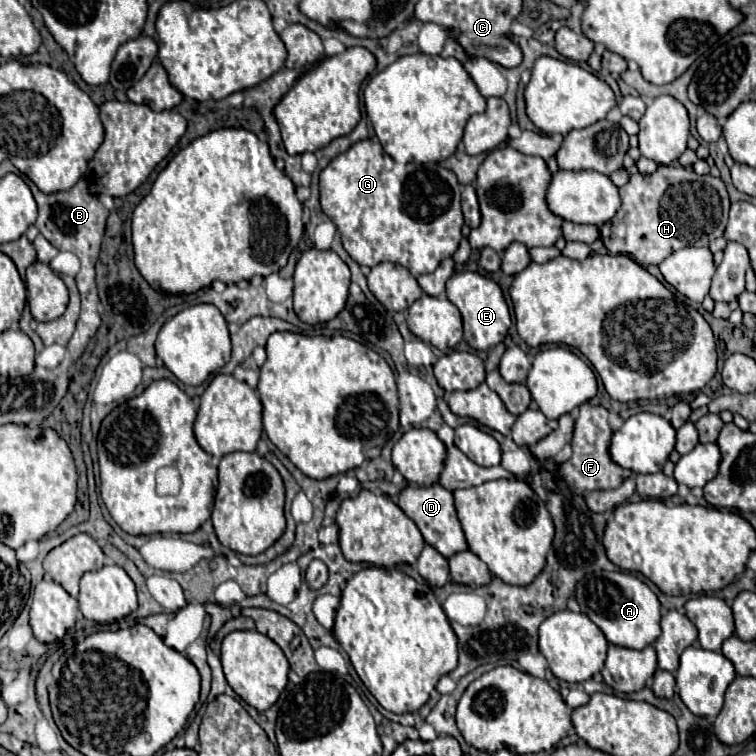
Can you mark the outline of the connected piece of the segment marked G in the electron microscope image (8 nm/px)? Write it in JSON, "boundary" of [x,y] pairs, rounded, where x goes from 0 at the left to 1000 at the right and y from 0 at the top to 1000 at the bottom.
{"boundary":[[[483,184],[483,187],[475,187],[470,189],[459,202],[443,208],[427,226],[425,226],[425,234],[422,234],[422,253],[425,253],[425,276],[427,282],[446,298],[448,308],[451,308],[451,319],[454,319],[454,327],[456,332],[464,337],[467,345],[472,345],[475,351],[488,351],[488,353],[496,353],[507,345],[517,345],[517,348],[525,348],[525,351],[533,351],[536,356],[544,358],[546,366],[554,366],[554,364],[562,364],[562,361],[570,361],[575,358],[575,353],[591,343],[591,340],[599,340],[599,335],[604,332],[607,327],[607,319],[610,319],[610,300],[612,300],[612,282],[610,282],[610,269],[607,269],[607,255],[610,255],[610,245],[602,234],[599,226],[594,224],[586,224],[583,218],[578,216],[562,216],[562,218],[554,218],[554,216],[544,216],[544,218],[525,218],[504,194],[504,189],[496,189],[491,184]]]}

